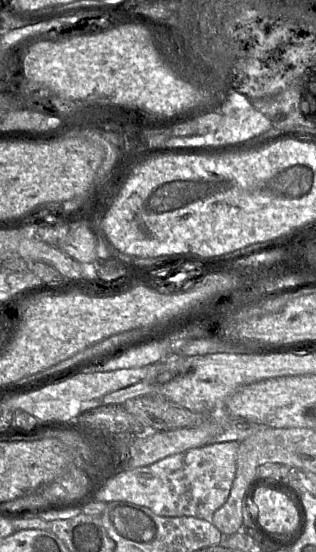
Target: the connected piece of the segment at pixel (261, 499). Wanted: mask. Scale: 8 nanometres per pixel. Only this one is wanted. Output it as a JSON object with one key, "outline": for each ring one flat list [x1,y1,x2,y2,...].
{"outline":[[259,487,253,495,259,523,274,534,294,536,300,528,299,513,282,493]]}

